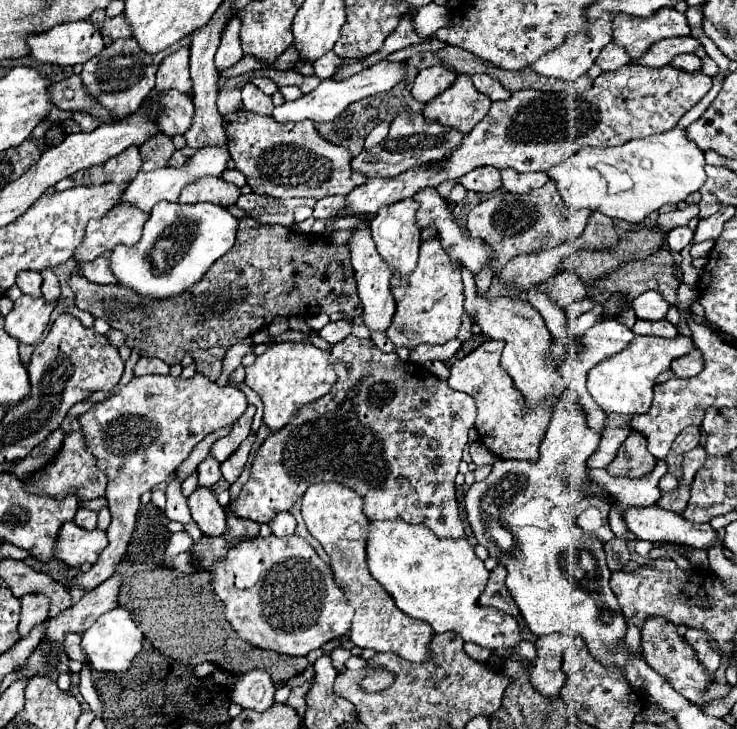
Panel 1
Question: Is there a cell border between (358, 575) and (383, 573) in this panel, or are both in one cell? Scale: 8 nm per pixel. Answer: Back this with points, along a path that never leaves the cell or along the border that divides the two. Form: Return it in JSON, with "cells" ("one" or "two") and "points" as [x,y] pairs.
{"cells":"two","points":[[370,521],[366,543],[368,569],[372,577],[394,599],[396,607],[399,607],[400,611],[404,611],[406,615],[411,615],[414,619]]}

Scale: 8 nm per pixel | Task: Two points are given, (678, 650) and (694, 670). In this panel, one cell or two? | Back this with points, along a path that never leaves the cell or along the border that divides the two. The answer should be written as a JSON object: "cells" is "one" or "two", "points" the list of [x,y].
{"cells":"one","points":[[682,662]]}

